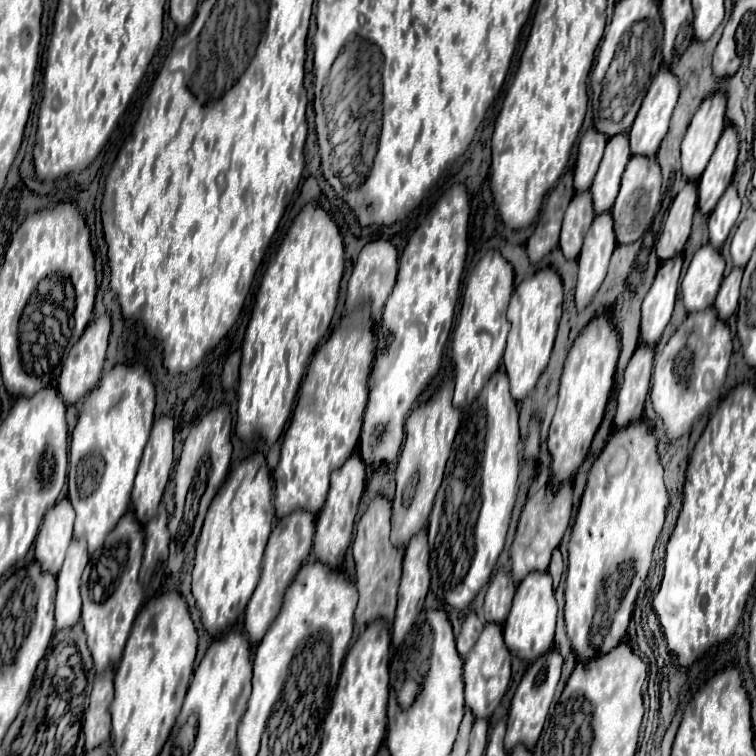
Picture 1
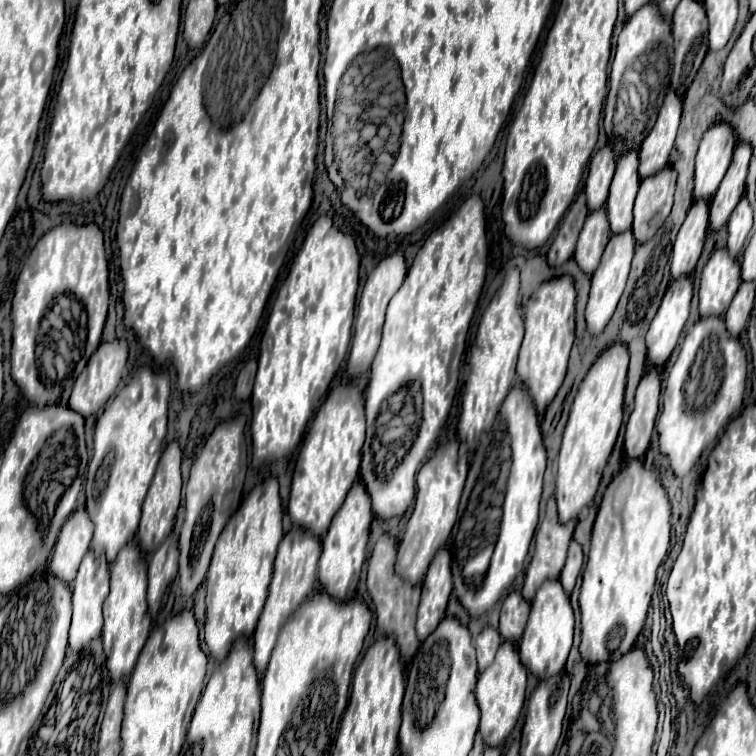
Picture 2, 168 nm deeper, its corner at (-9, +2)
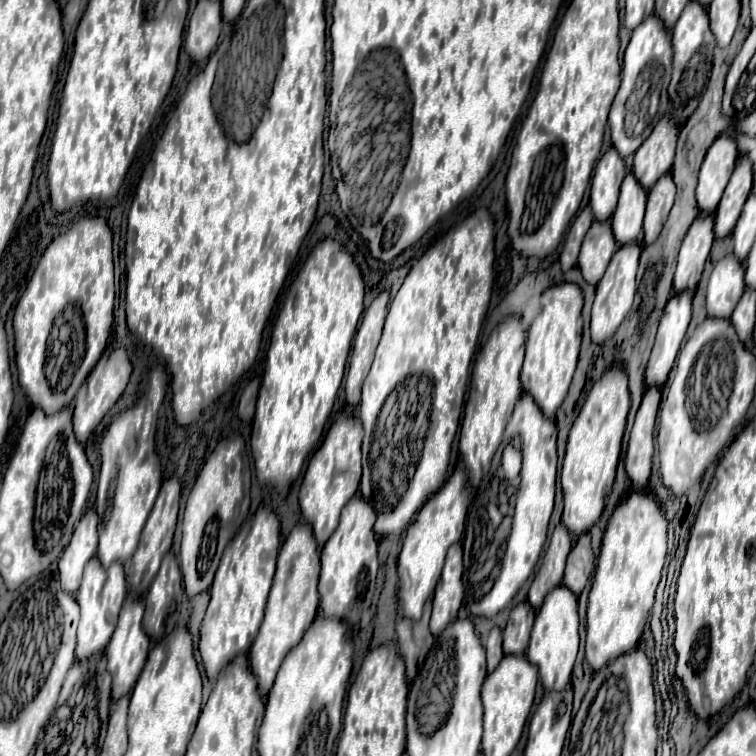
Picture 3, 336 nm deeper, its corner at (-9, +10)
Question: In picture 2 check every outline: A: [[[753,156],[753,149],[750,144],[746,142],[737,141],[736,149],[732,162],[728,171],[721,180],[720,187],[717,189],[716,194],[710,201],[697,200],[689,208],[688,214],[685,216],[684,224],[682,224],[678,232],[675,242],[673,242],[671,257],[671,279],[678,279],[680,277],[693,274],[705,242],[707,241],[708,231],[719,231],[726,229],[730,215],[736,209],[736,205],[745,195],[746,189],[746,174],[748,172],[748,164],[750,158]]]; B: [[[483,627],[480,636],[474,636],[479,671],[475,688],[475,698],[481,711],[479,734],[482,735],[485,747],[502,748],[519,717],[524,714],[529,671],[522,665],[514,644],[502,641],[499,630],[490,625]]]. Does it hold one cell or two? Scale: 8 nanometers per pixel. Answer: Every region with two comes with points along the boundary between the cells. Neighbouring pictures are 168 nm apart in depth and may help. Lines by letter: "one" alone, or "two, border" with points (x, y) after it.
A: two, border (709, 201), (708, 216), (709, 230)
B: two, border (503, 641), (497, 647), (494, 659), (479, 673)

